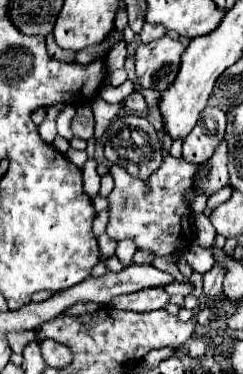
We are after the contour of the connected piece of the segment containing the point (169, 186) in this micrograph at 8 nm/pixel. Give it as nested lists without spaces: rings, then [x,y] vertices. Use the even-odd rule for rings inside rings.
[[[166,156],[162,166],[148,180],[132,178],[122,166],[112,166],[114,190],[108,196],[110,220],[106,234],[116,242],[130,238],[138,248],[150,250],[156,256],[170,256],[174,250],[186,250],[192,244],[192,208],[186,200],[186,192],[194,184],[196,170],[196,164],[174,156]]]

